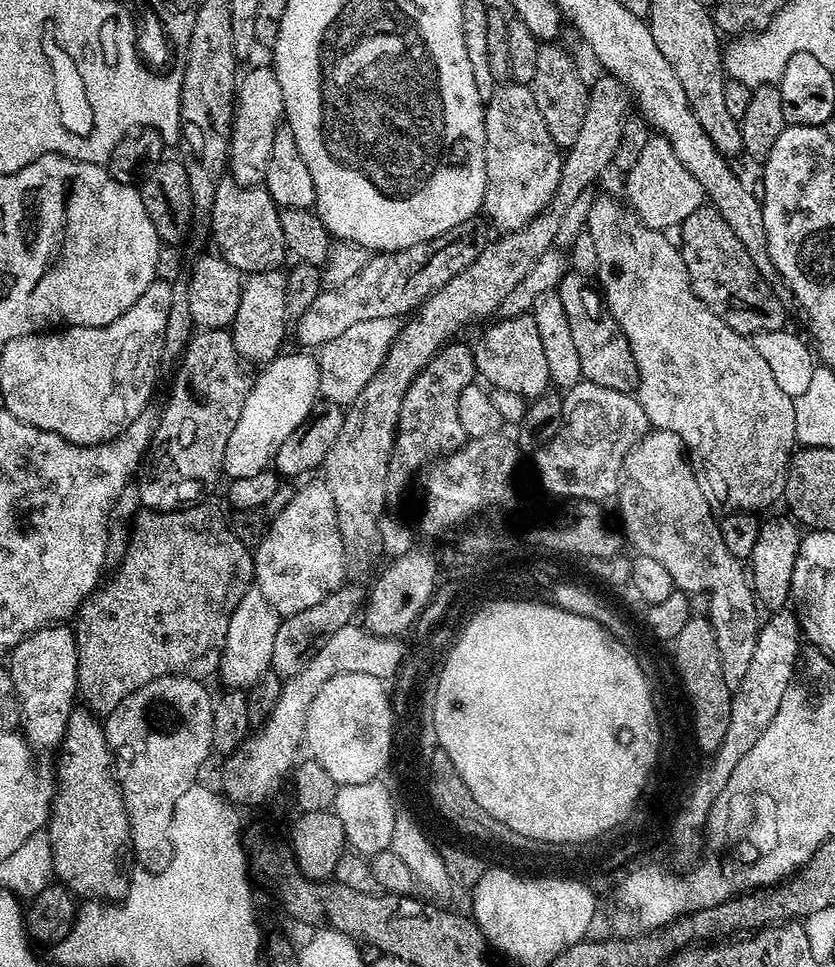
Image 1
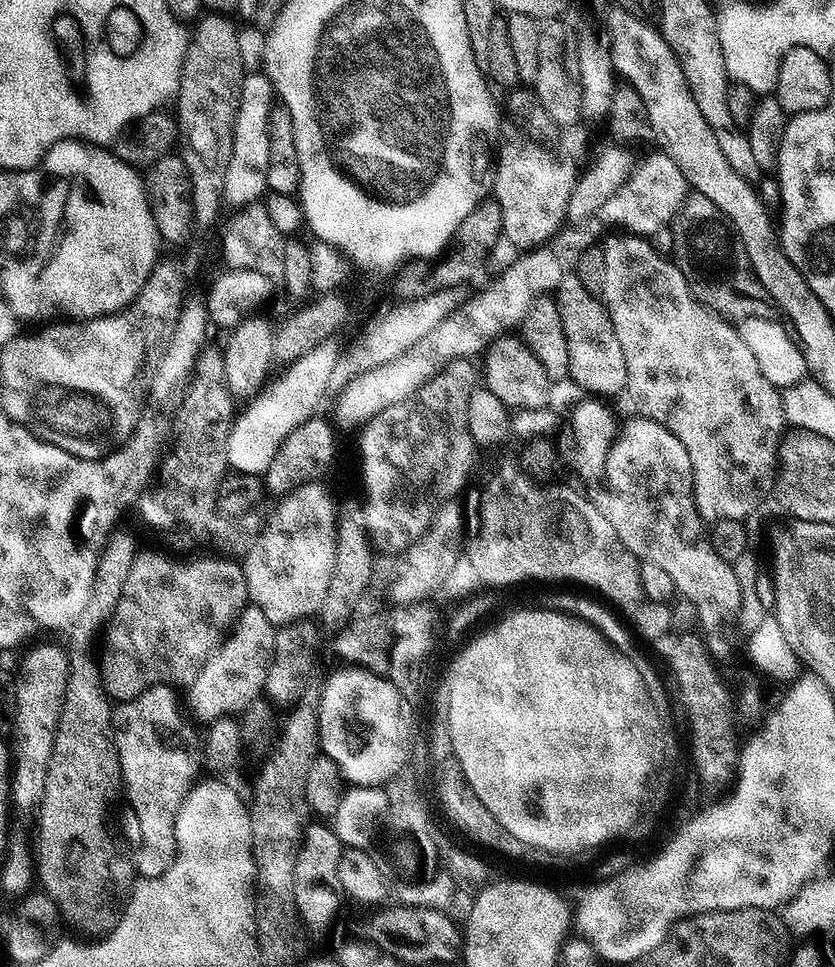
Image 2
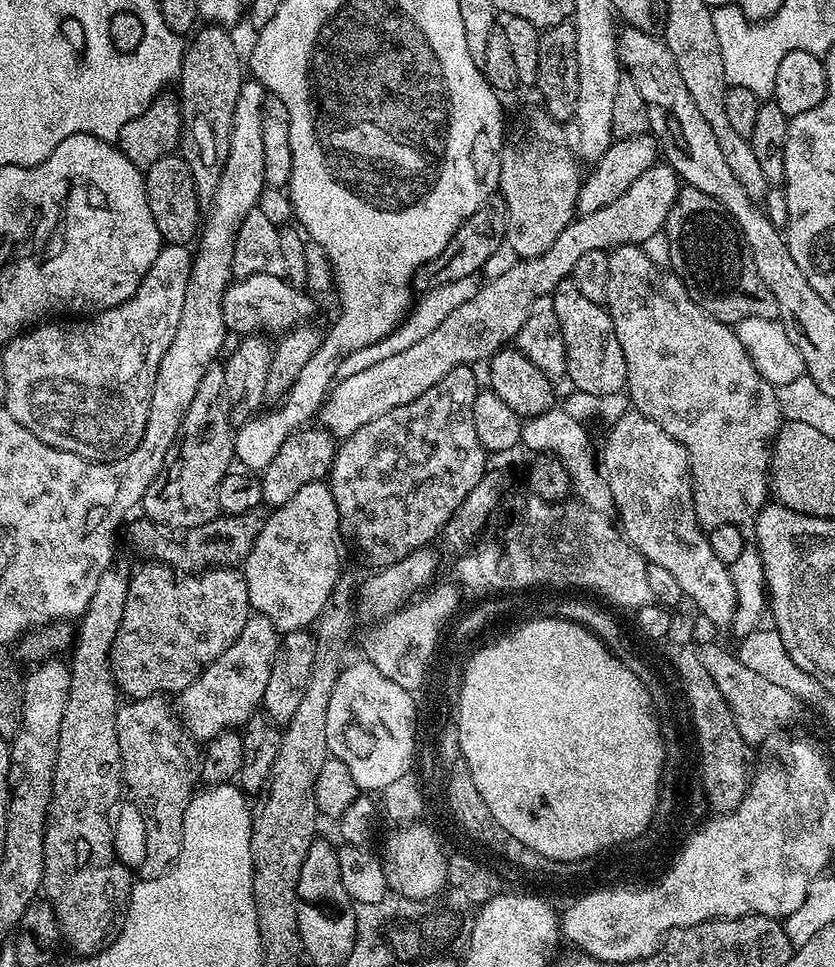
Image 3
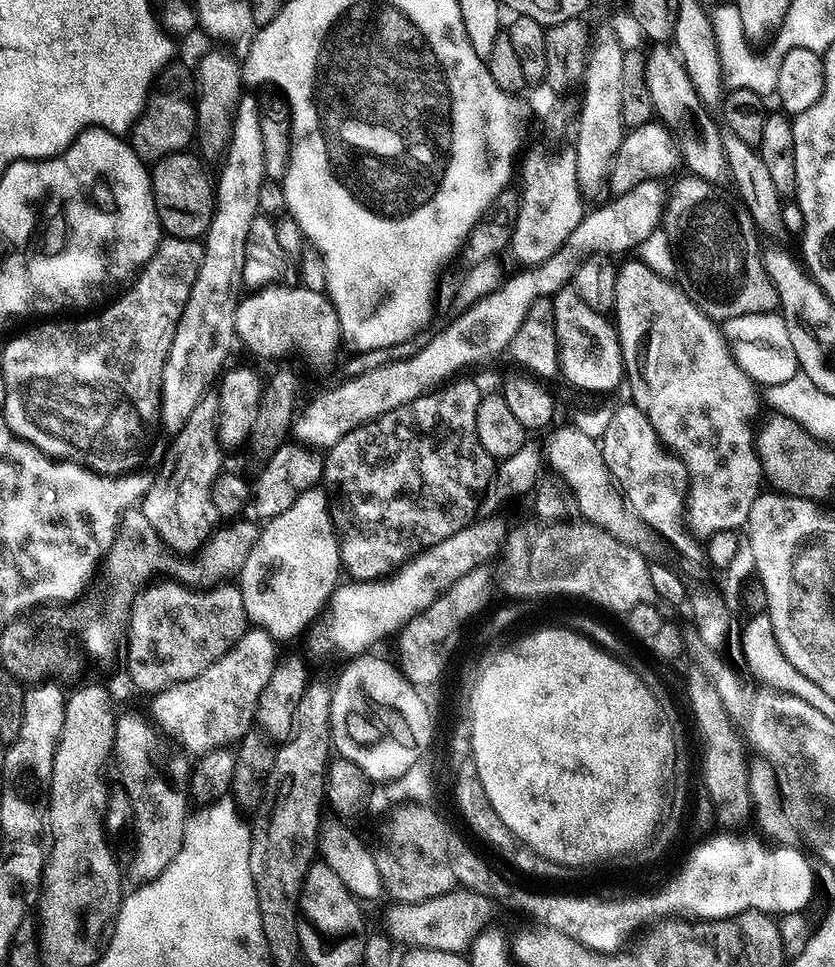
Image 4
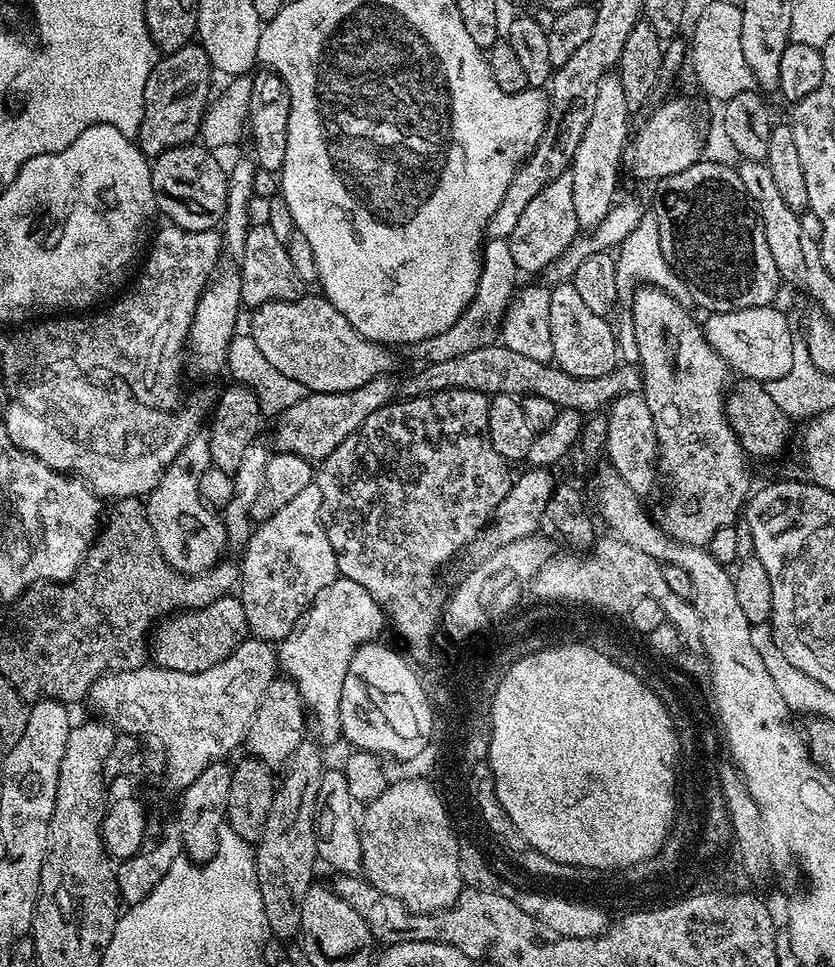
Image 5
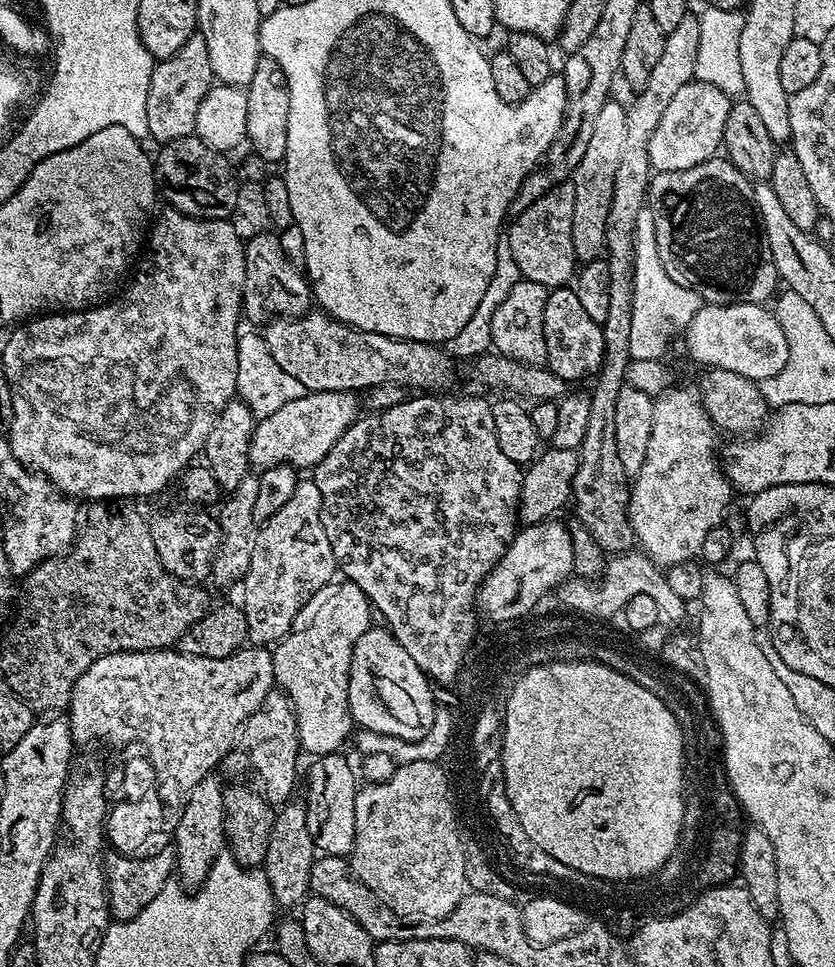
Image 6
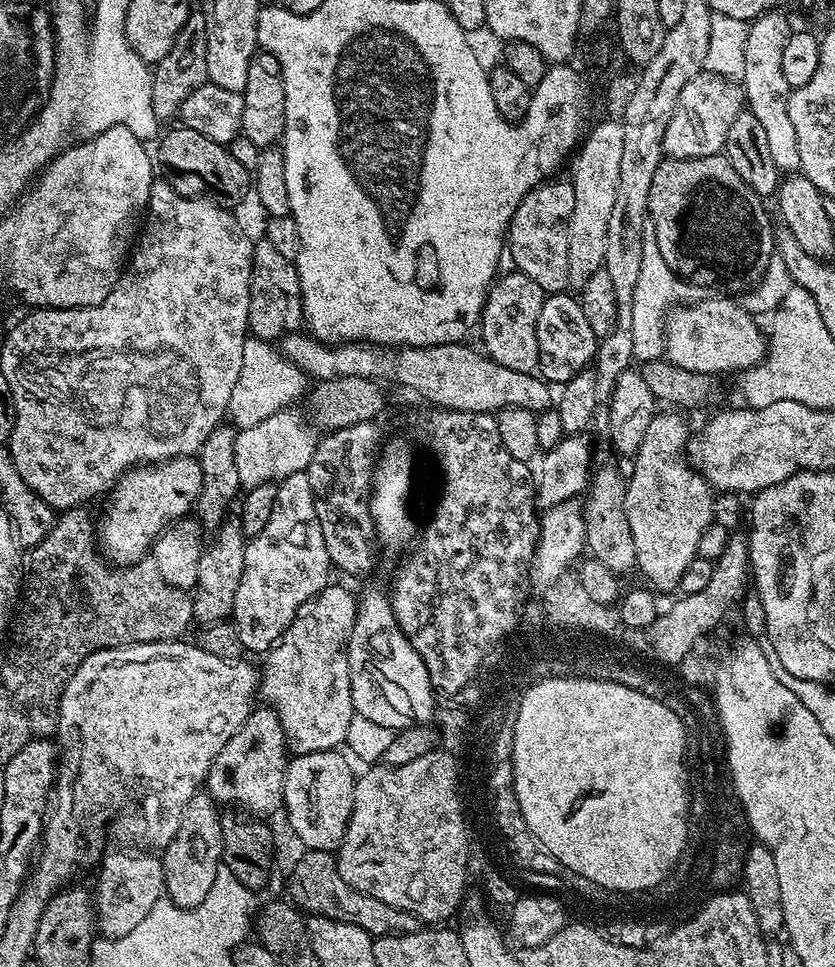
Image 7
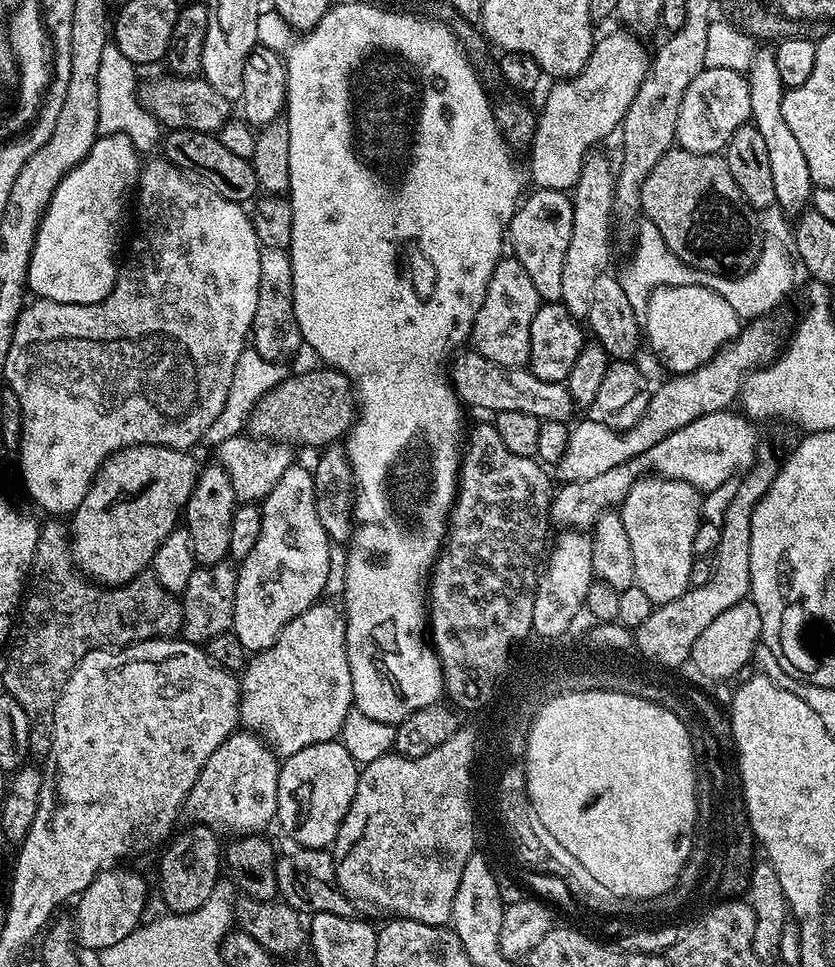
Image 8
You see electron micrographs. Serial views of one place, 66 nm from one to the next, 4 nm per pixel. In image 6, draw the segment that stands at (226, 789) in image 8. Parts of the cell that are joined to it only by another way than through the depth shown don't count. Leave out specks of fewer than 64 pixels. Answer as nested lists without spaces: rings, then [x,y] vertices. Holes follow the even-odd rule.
[[[273,690],[266,694],[260,709],[250,714],[248,721],[240,729],[231,752],[222,761],[222,772],[225,777],[232,776],[228,778],[244,778],[247,777],[244,776],[247,772],[257,772],[261,780],[259,783],[262,785],[264,795],[268,797],[269,804],[283,806],[293,799],[292,791],[296,788],[296,763],[299,762],[300,756],[302,757],[300,735],[296,729],[296,715],[292,709],[292,702],[285,692]]]

